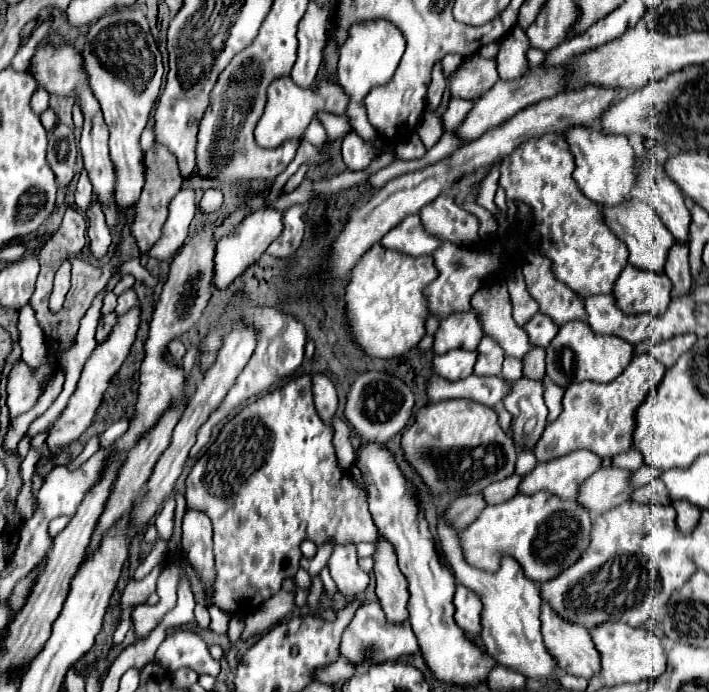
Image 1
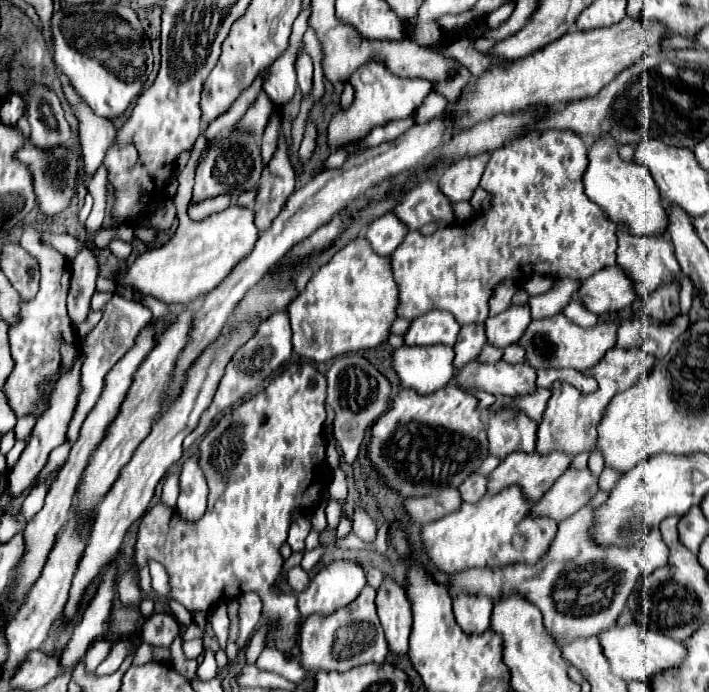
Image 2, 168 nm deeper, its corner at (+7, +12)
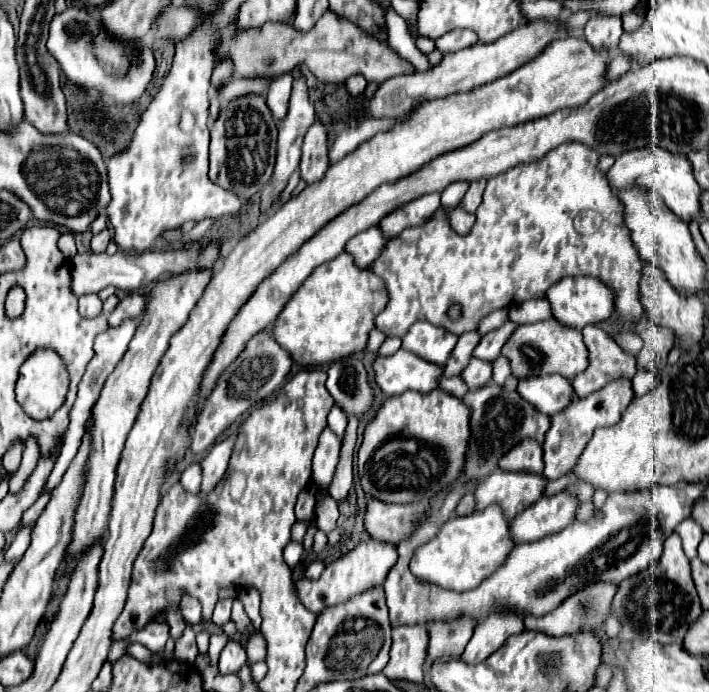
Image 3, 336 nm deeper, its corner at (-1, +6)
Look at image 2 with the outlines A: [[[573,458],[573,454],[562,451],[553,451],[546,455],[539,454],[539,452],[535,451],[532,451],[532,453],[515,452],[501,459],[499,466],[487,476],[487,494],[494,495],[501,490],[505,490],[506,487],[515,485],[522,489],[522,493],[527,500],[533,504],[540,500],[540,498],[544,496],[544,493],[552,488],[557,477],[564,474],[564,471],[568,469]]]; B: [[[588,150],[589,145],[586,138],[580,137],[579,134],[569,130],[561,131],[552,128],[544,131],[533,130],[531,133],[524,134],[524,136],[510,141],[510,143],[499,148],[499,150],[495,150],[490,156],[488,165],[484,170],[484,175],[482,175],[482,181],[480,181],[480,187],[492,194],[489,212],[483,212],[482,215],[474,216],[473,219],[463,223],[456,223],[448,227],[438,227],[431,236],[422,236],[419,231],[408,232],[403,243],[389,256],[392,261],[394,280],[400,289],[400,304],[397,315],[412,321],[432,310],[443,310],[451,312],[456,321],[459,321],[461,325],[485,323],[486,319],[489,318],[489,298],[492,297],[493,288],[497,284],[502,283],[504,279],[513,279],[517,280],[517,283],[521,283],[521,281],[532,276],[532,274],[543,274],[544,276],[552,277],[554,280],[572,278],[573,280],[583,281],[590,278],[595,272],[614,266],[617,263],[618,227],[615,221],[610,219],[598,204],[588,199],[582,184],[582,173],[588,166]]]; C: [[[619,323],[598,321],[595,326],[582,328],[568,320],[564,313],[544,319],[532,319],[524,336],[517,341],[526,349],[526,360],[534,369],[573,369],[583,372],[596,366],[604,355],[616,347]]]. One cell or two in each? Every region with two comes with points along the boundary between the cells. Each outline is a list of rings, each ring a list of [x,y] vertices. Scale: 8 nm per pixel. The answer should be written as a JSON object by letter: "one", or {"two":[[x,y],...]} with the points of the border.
{"A":"one","B":"one","C":"one"}

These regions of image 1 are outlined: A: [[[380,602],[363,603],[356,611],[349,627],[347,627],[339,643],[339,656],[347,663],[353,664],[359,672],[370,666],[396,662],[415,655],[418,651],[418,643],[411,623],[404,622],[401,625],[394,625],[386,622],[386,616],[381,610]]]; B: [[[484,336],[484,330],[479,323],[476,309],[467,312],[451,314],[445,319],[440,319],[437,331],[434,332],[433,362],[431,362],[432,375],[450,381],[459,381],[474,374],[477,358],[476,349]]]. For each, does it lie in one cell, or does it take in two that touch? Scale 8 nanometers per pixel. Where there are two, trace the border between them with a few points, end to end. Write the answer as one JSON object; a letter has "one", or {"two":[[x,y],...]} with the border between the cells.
{"A":"one","B":{"two":[[475,351],[456,348],[435,355]]}}

